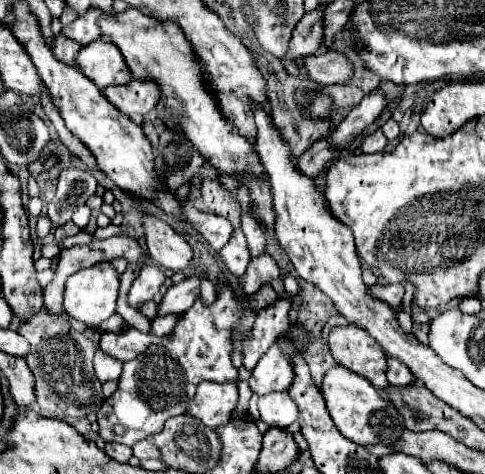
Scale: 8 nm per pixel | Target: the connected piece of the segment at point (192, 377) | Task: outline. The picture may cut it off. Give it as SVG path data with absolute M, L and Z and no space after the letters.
M222 286L216 302L204 306L198 298L174 328L164 346L150 346L144 354L124 364L118 390L104 400L98 410L98 426L104 442L118 442L134 446L150 434L162 430L166 418L178 416L188 410L196 386L202 380L226 382L236 380L238 370L230 362L232 340L230 330L246 316L244 296L230 286Z

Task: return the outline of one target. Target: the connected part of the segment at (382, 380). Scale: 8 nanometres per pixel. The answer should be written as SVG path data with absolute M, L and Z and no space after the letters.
M354 324L332 328L328 346L340 366L364 376L374 388L386 390L390 386L386 380L386 354L368 332L362 332L362 328Z

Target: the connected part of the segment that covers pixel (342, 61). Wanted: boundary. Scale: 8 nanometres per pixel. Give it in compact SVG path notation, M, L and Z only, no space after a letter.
M332 50L306 56L306 60L302 60L300 66L306 68L310 80L322 86L344 84L352 76L352 64L342 56L342 52L332 52Z

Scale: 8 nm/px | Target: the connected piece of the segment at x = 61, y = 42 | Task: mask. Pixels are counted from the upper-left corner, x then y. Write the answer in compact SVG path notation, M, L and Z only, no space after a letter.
M64 34L54 38L54 56L70 66L76 66L76 58L80 52L80 44L74 44L74 40L66 38Z

